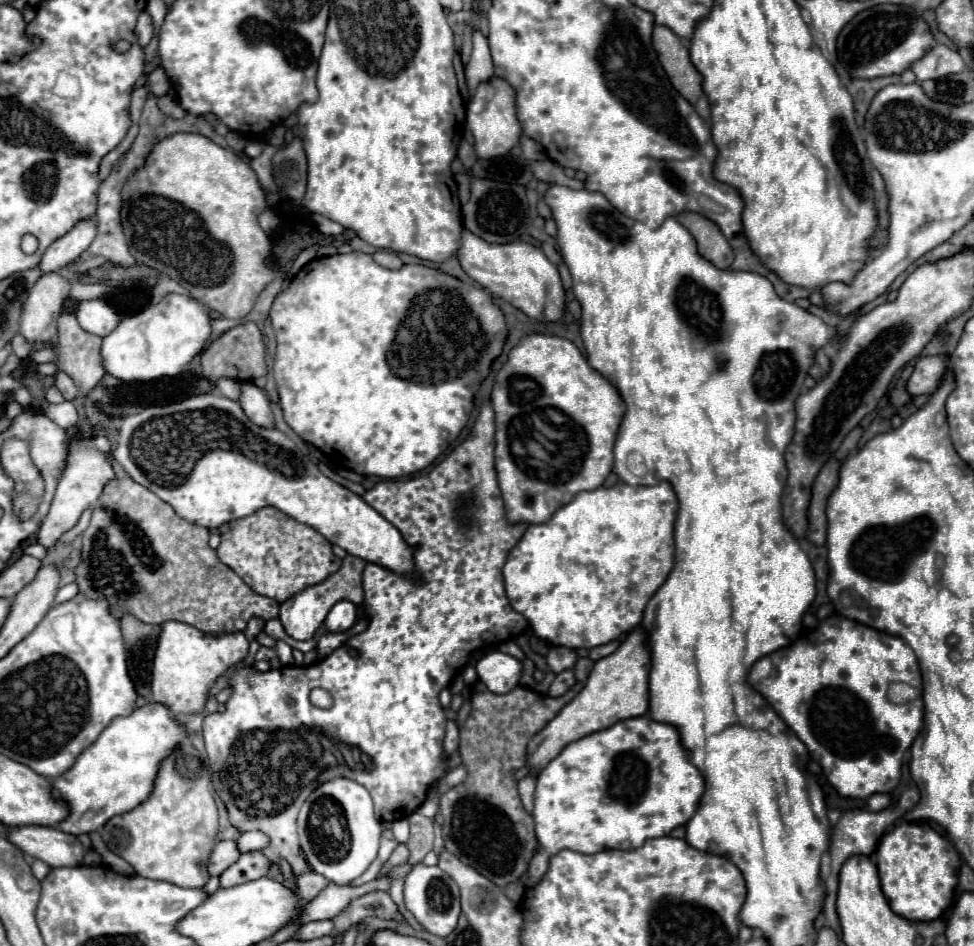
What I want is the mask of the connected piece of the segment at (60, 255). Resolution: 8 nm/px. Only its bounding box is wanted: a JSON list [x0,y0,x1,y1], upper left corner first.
[39,219,95,273]

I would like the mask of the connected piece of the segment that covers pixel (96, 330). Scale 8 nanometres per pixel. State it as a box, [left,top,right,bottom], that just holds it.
[77,299,119,337]

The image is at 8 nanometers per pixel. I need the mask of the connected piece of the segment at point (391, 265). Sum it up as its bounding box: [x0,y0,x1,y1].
[373,251,403,269]

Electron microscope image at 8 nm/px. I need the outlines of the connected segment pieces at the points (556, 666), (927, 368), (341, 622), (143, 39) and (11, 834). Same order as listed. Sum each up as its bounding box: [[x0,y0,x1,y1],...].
[[546,646,577,673],[905,355,947,397],[325,601,357,631],[135,11,153,47],[7,827,85,867]]

